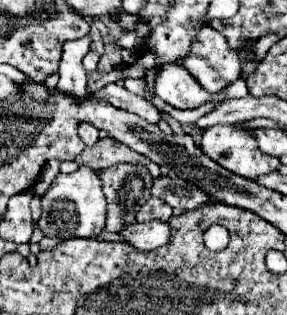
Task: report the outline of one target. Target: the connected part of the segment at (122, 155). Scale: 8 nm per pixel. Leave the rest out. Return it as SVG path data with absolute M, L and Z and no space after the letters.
M102 137L100 141L96 141L92 147L86 147L76 157L78 165L90 167L94 171L102 171L102 169L108 169L110 165L118 165L118 163L126 163L126 161L138 161L138 165L146 165L146 169L150 171L152 177L160 175L160 167L156 163L142 157L134 149L130 149L128 145L114 141L112 137Z

